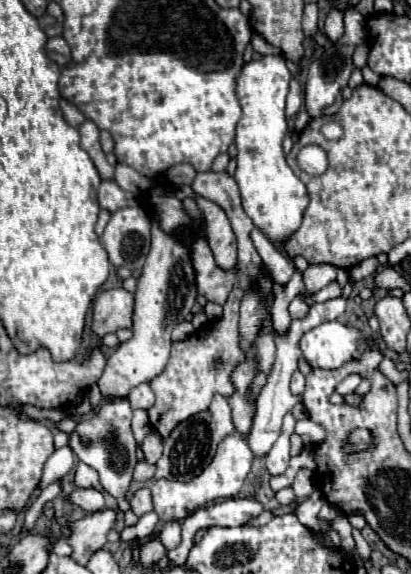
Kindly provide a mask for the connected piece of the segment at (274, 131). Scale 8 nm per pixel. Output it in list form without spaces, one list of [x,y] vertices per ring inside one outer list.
[[[262,56],[244,64],[236,82],[236,94],[242,106],[242,118],[236,126],[238,168],[234,178],[240,186],[242,208],[254,222],[254,226],[278,248],[292,238],[300,228],[304,210],[308,208],[308,190],[304,182],[290,170],[282,150],[282,140],[288,132],[284,106],[292,74],[286,68],[282,56]]]

